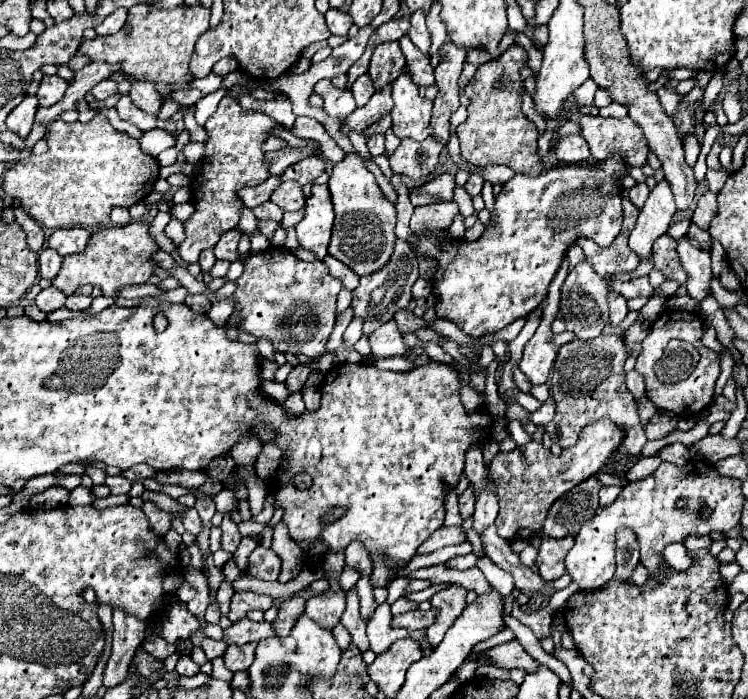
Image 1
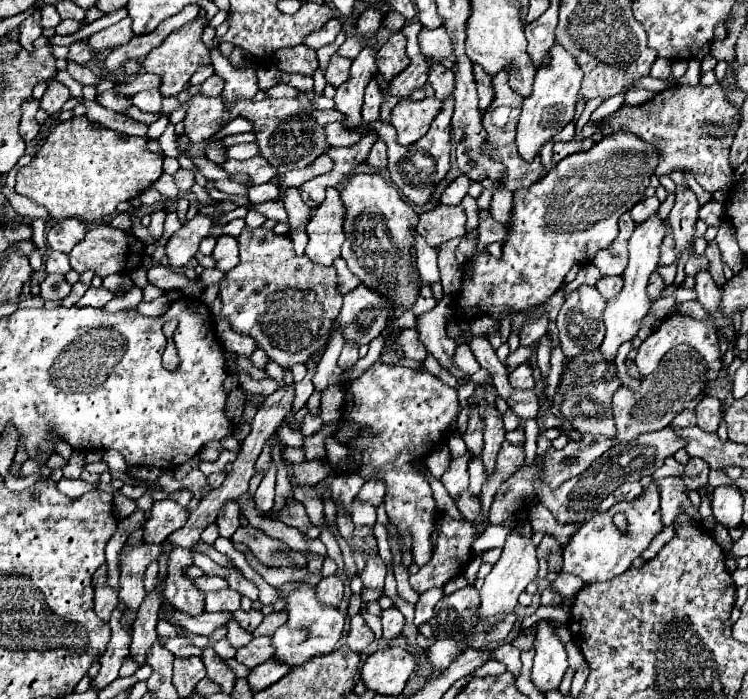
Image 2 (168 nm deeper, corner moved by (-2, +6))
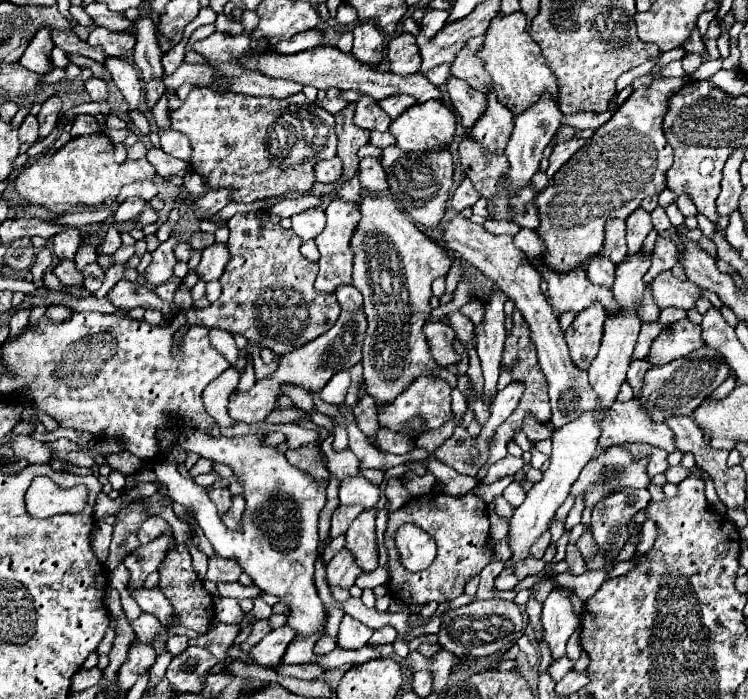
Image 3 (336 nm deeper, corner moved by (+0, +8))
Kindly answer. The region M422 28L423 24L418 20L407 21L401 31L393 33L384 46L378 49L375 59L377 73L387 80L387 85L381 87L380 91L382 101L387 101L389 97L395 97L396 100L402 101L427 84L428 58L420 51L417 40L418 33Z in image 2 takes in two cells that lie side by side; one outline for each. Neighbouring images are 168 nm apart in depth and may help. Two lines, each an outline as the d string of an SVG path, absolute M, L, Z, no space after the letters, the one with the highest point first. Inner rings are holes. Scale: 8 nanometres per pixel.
M418 20L407 21L405 26L401 28L407 40L406 55L408 55L410 64L405 70L387 81L385 87L381 87L382 101L387 101L389 97L395 97L396 100L402 101L427 84L428 58L420 51L417 40L418 33L422 28L423 24Z
M402 31L393 33L384 46L376 53L377 73L380 73L387 81L394 78L410 64L406 55L407 40Z

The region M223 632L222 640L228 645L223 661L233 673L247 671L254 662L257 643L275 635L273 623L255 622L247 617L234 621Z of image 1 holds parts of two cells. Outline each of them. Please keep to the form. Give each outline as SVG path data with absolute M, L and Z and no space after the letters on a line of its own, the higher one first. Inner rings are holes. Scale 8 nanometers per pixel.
M247 617L234 621L232 626L223 632L222 640L228 646L243 646L251 642L259 643L259 641L275 635L273 623L255 622Z
M255 642L243 646L228 646L223 655L226 668L233 673L247 671L254 662L256 647Z

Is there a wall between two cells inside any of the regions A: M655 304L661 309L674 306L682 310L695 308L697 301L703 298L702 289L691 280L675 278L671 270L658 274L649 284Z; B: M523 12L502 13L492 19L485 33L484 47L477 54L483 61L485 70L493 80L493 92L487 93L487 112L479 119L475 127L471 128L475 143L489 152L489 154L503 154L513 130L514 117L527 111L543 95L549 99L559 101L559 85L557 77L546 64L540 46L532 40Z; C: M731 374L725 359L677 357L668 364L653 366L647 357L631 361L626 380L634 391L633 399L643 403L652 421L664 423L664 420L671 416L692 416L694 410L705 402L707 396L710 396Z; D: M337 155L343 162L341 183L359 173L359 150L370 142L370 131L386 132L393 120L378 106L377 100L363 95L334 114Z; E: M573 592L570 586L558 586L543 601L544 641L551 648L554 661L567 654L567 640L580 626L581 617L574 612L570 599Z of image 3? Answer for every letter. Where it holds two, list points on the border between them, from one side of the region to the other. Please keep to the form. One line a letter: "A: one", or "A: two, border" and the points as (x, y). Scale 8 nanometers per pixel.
A: one
B: two, border (493, 90), (496, 98), (514, 116)
C: two, border (653, 367), (650, 367), (645, 372), (637, 398)
D: two, border (352, 104), (352, 122), (357, 127), (369, 131)
E: one

